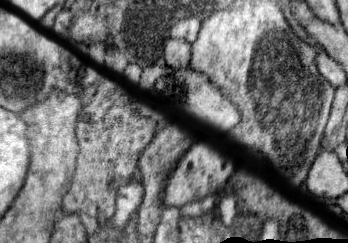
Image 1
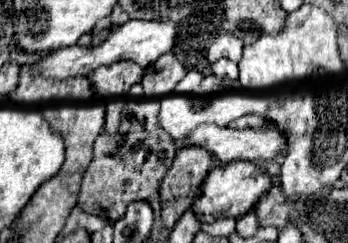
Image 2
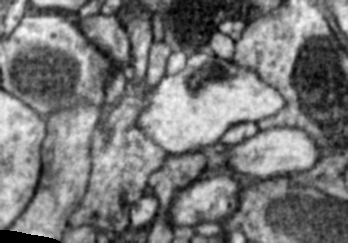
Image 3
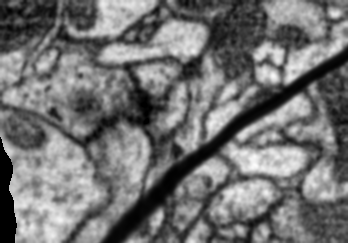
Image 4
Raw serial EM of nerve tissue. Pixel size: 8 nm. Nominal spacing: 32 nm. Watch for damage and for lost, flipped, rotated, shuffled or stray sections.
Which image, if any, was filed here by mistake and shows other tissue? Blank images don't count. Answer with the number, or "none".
none

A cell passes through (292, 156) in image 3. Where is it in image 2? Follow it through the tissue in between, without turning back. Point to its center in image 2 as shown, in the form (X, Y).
(229, 144)

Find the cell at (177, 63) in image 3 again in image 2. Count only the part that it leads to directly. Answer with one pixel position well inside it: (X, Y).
(192, 80)

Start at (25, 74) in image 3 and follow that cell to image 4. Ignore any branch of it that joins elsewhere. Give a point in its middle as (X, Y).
(79, 94)

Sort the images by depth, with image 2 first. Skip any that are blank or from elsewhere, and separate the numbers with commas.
2, 4, 1, 3

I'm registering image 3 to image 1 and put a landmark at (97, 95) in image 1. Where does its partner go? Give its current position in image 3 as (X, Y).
(120, 107)

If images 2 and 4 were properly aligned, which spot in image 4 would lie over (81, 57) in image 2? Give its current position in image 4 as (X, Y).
(125, 51)

